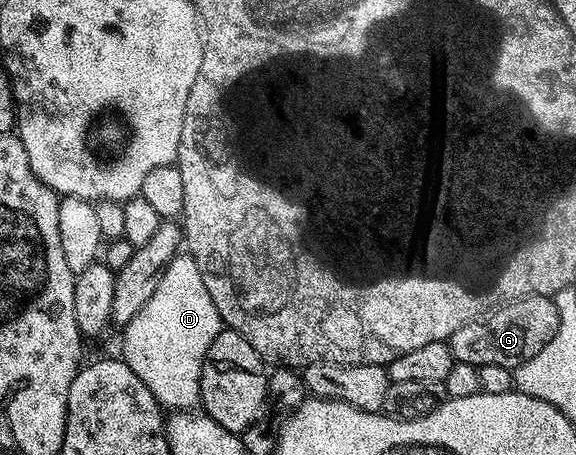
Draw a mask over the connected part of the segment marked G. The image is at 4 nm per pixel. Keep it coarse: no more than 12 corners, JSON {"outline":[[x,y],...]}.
{"outline":[[521,297],[447,340],[457,361],[515,370],[558,331],[551,297]]}

